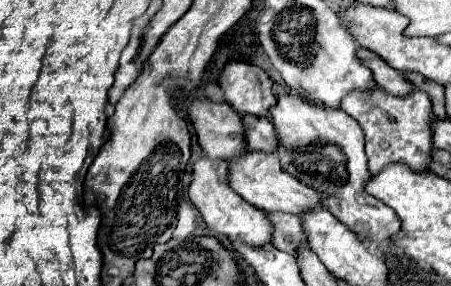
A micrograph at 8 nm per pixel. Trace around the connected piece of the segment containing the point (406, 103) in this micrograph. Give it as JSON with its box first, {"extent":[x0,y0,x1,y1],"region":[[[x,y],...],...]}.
{"extent":[342,88,434,174],"region":[[[382,88],[376,92],[350,92],[344,98],[342,110],[352,116],[366,136],[366,156],[368,156],[368,168],[372,174],[378,174],[388,164],[406,164],[416,172],[428,172],[434,152],[434,140],[432,140],[432,102],[426,92],[416,90],[412,96],[396,98]]]}

